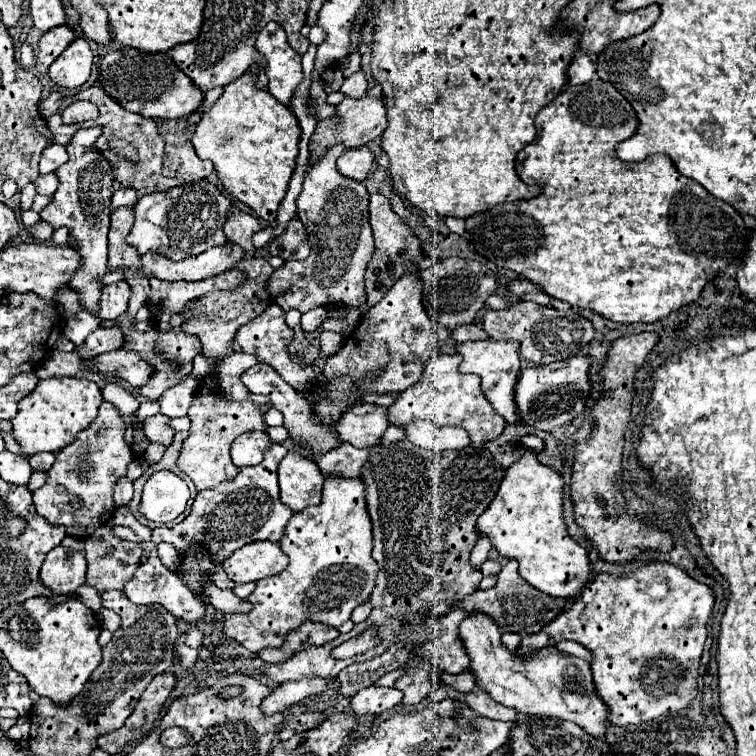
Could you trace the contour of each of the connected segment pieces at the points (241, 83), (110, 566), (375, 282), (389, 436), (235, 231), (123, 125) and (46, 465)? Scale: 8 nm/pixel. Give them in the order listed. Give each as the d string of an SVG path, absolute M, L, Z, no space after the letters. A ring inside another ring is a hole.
M247 72L236 82L224 87L219 100L207 112L201 114L201 122L197 124L193 136L193 146L203 160L213 162L215 172L219 174L219 180L229 196L249 206L259 220L273 222L277 218L281 200L285 198L291 174L295 170L295 158L299 154L299 138L301 138L301 126L297 122L297 116L287 106L279 104L267 90L257 88L255 72Z
M109 526L97 528L85 540L85 558L87 558L87 586L97 588L99 592L105 590L123 590L123 584L135 572L143 550L135 542L121 542L113 536Z
M371 194L369 200L369 222L373 228L373 236L375 236L375 254L367 266L367 274L365 274L365 282L371 284L367 286L369 290L369 302L365 304L365 308L357 308L347 316L347 332L351 332L355 328L355 324L359 324L361 316L369 310L371 304L379 302L385 292L395 284L397 276L403 276L407 272L413 272L417 268L417 256L423 254L421 250L421 242L419 238L411 232L411 228L393 212L389 200L383 194Z
M389 426L387 428L387 432L383 434L383 442L385 444L389 444L389 442L401 442L401 440L407 440L407 436L405 436L405 430L403 428L399 428L399 426Z
M243 212L231 214L225 222L225 236L245 250L245 256L243 256L245 260L253 258L255 254L255 248L251 244L251 234L257 230L261 230L261 222L255 216L249 216Z
M89 86L69 98L65 98L61 110L53 116L47 118L47 126L53 134L53 140L57 144L67 144L67 140L73 136L75 128L79 128L77 124L63 124L61 120L61 112L63 108L67 108L71 102L75 100L89 100L89 102L95 102L99 106L99 116L95 120L87 120L89 126L103 126L105 128L105 134L103 134L103 142L101 142L101 150L107 154L107 160L111 162L113 166L113 172L115 172L115 180L121 184L121 186L131 186L135 190L139 190L141 194L149 194L149 192L165 192L167 188L173 188L177 184L183 184L183 180L179 178L165 178L161 174L161 166L163 166L163 138L159 136L157 132L157 122L153 118L143 118L135 112L129 112L125 110L121 104L117 104L115 100L111 100L111 96L101 88L101 86ZM111 140L127 140L129 144L133 144L137 148L137 154L139 154L139 162L129 162L125 160L123 156L117 156L117 154L111 154L111 146L109 142Z
M41 452L41 454L29 458L29 464L33 470L49 470L53 466L53 462L55 462L55 454L51 454L51 452L47 452L47 454Z

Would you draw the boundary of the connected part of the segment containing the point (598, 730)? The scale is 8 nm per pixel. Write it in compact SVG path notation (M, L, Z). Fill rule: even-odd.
M481 612L461 622L459 636L463 638L463 646L471 658L471 672L475 674L479 688L493 696L493 700L503 706L517 708L527 716L571 720L593 738L605 738L609 728L609 708L603 700L599 700L591 666L585 660L561 654L555 646L541 648L533 656L519 660L515 652L503 646L501 632L493 618Z

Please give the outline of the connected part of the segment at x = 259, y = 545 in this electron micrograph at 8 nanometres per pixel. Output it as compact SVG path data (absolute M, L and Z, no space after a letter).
M257 540L251 544L245 544L243 548L235 550L225 562L223 570L225 574L237 582L257 582L265 576L273 576L279 570L285 570L285 552L279 544Z

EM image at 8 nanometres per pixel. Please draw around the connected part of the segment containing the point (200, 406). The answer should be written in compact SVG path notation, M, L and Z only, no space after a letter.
M199 382L199 388L195 390L195 400L188 411L188 417L191 418L188 442L184 442L177 458L177 468L183 470L195 482L195 488L199 492L235 478L239 468L233 464L229 448L233 440L245 432L267 430L263 416L269 408L271 408L271 402L265 400L263 396L249 394L247 400L235 402L223 396L215 396L213 390L209 390L203 382Z

